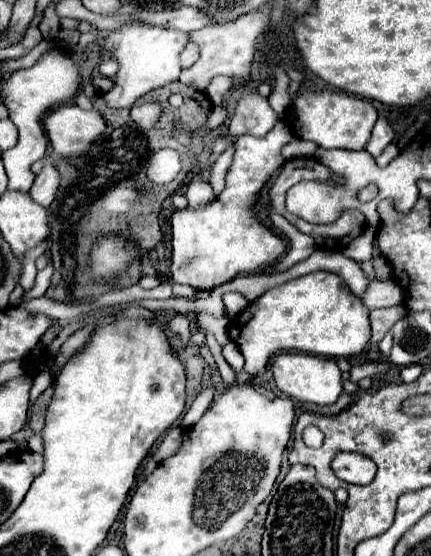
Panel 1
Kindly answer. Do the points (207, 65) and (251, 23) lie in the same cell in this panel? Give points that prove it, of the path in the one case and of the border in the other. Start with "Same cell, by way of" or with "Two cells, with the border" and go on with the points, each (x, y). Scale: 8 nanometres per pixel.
Same cell, by way of (231, 44)

